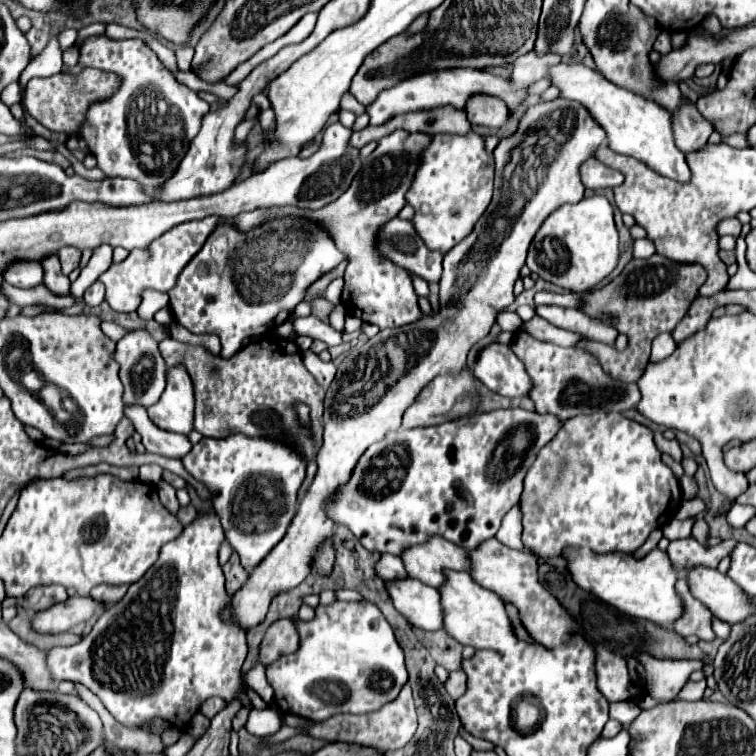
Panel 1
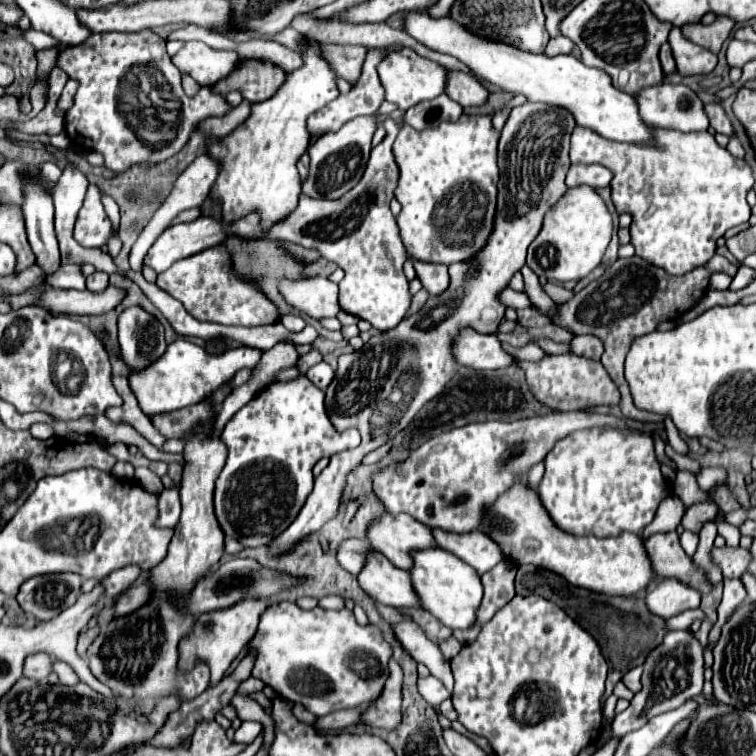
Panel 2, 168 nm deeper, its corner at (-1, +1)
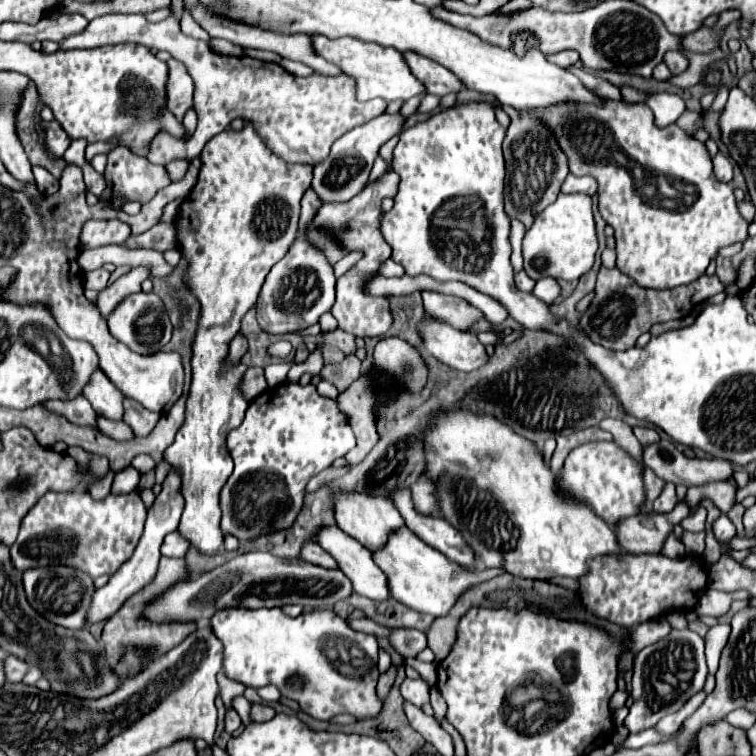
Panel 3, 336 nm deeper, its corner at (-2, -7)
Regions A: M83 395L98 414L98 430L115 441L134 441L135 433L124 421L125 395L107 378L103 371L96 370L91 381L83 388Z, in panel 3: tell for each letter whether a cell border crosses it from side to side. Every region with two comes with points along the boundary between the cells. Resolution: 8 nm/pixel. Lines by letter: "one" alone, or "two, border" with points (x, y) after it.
A: two, border (98, 417), (103, 416), (109, 420), (123, 421)

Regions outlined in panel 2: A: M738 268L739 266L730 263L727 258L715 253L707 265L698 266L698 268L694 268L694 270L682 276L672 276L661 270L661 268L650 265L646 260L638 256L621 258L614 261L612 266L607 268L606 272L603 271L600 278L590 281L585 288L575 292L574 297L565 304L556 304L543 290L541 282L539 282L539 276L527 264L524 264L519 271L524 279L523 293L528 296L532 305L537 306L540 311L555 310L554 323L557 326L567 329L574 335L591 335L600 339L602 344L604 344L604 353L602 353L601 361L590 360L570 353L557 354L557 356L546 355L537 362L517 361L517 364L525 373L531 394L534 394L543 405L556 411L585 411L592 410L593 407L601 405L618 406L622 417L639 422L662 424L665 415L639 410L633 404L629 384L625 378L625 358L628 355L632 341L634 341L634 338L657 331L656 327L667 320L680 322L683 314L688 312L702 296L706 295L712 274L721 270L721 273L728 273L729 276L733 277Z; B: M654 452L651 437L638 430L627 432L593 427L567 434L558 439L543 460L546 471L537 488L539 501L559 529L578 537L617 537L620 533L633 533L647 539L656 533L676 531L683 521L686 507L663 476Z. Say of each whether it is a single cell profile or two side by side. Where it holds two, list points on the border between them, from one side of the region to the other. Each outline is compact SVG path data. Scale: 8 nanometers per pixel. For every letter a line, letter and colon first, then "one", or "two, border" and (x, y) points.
A: two, border (601, 361), (601, 365), (619, 391), (620, 399), (618, 405)
B: two, border (673, 493), (660, 502), (655, 509), (652, 520), (641, 531), (641, 534)

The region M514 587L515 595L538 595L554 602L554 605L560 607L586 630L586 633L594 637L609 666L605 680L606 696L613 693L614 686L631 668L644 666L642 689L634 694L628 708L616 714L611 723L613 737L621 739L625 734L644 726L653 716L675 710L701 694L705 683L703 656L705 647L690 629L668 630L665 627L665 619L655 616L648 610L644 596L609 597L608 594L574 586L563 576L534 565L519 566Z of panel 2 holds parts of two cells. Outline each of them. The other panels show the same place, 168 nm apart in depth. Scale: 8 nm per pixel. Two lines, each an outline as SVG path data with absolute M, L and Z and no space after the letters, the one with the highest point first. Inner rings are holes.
M534 565L519 566L514 579L515 595L538 595L558 606L572 620L575 620L586 633L590 633L600 645L604 659L607 660L606 696L610 696L618 681L634 666L645 664L646 655L659 646L668 632L665 619L655 616L648 610L644 596L609 597L608 594L593 592L574 586L566 578L540 569Z
M690 629L668 630L659 646L646 655L641 680L642 689L634 694L628 708L616 714L613 719L611 723L613 737L621 739L625 734L644 726L653 716L675 710L701 694L705 683L704 651L705 647L700 644Z

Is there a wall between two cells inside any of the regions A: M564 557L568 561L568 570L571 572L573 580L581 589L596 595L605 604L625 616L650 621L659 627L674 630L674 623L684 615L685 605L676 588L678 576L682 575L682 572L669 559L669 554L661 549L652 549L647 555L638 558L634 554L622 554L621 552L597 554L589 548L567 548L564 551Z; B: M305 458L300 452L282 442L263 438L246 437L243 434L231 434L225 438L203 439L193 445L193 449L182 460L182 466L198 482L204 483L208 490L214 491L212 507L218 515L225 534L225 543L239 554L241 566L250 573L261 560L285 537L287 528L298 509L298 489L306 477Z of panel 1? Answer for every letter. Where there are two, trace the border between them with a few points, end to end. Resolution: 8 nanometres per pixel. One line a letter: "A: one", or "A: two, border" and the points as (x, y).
A: one
B: one

